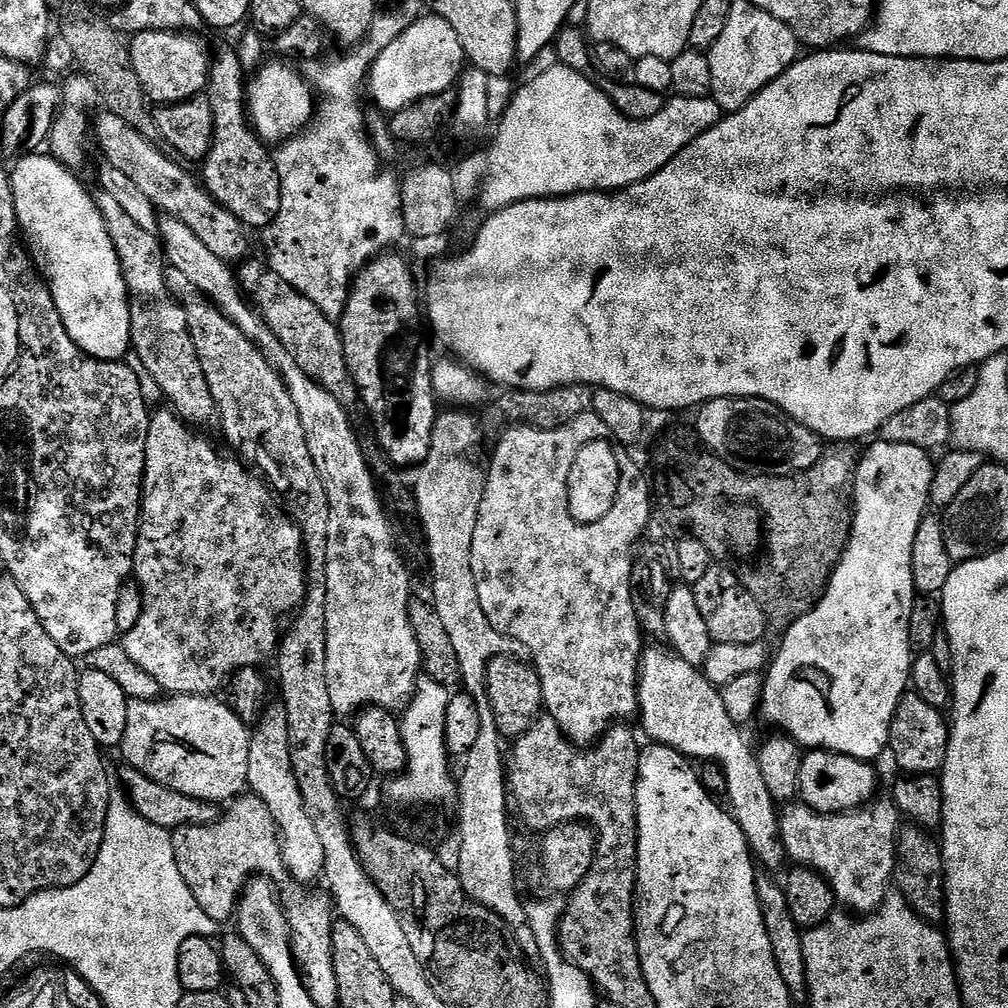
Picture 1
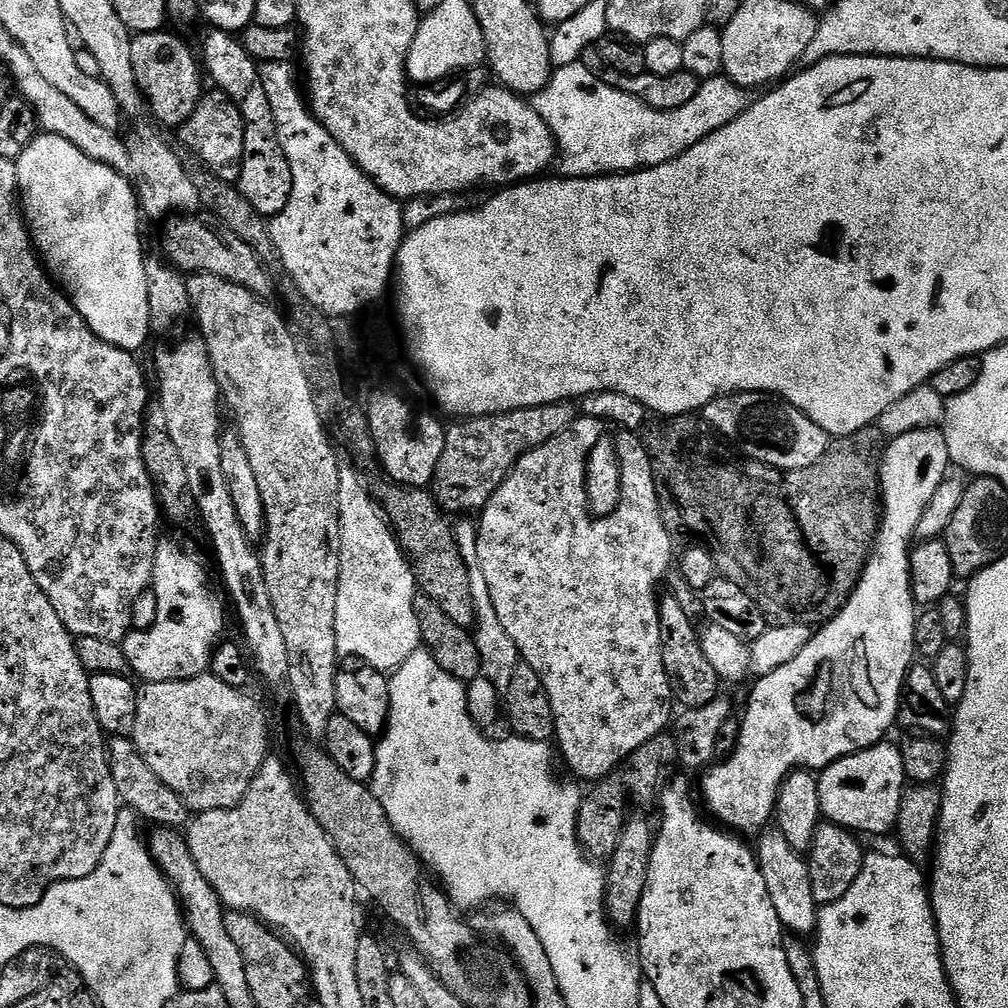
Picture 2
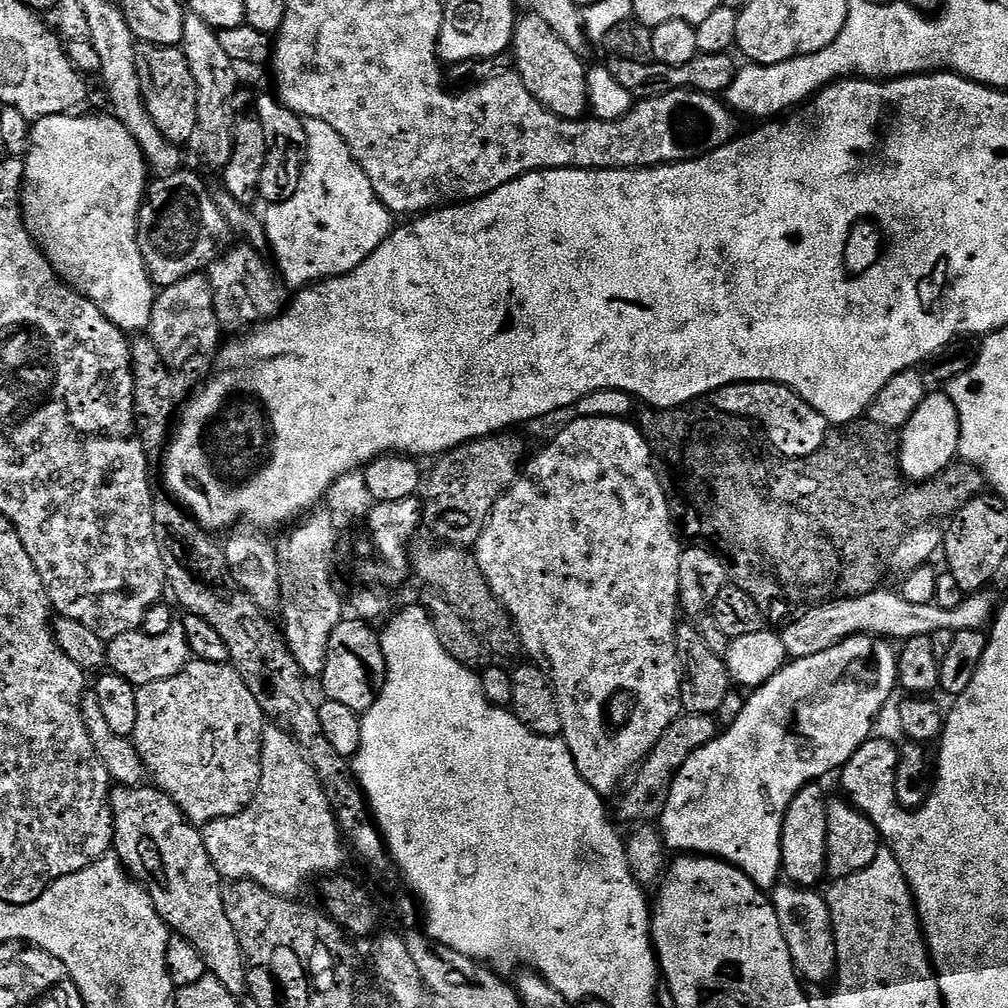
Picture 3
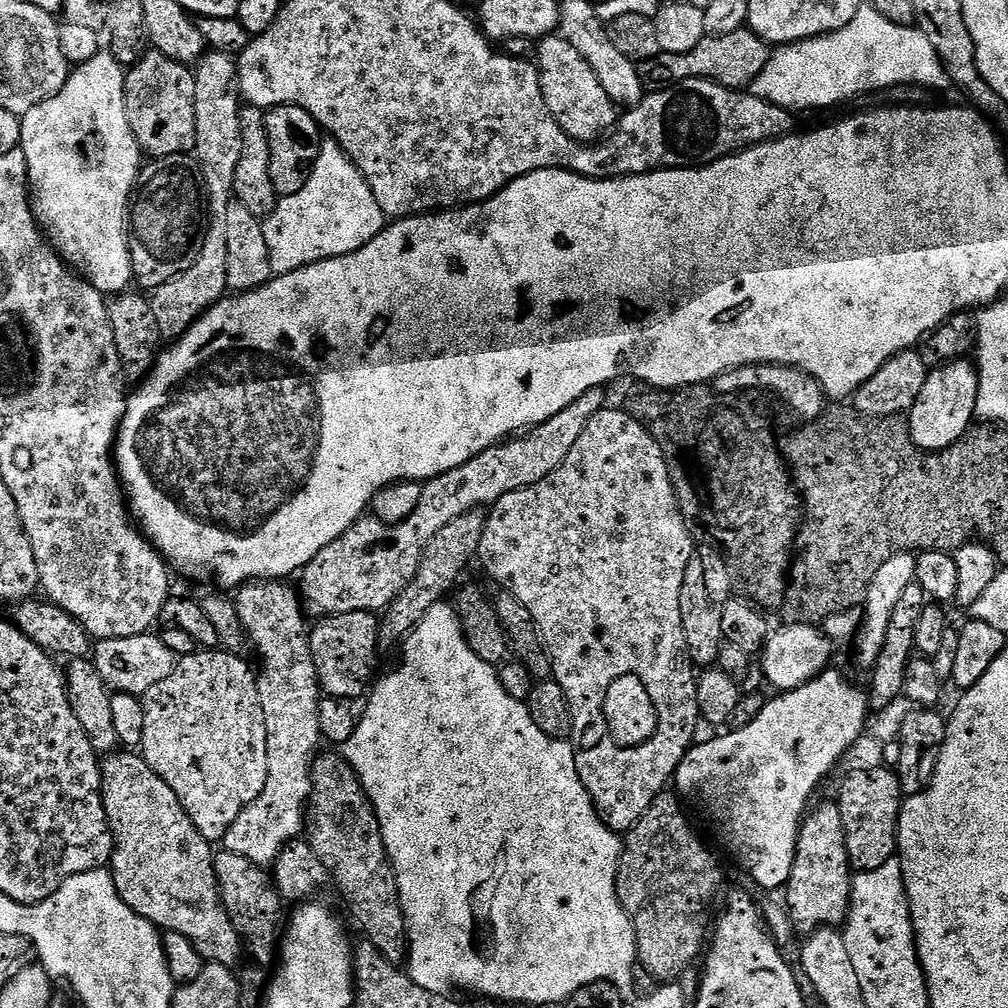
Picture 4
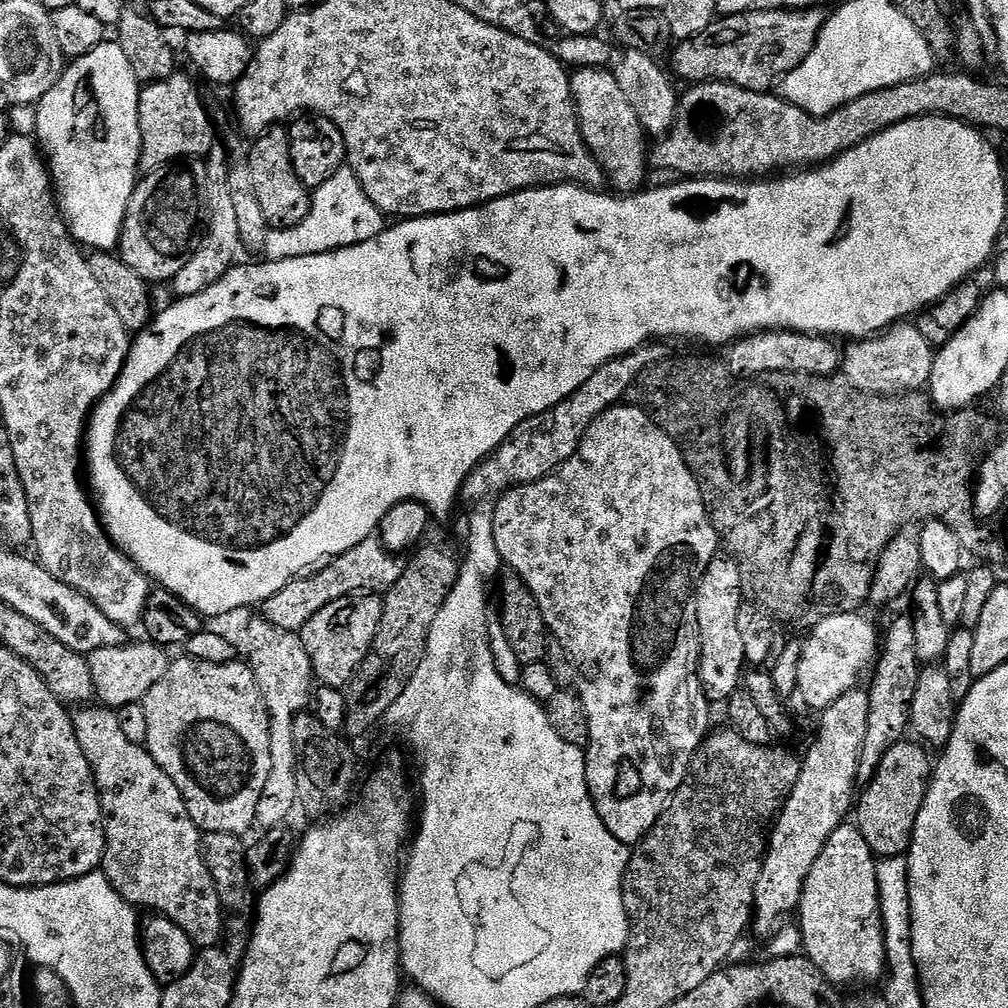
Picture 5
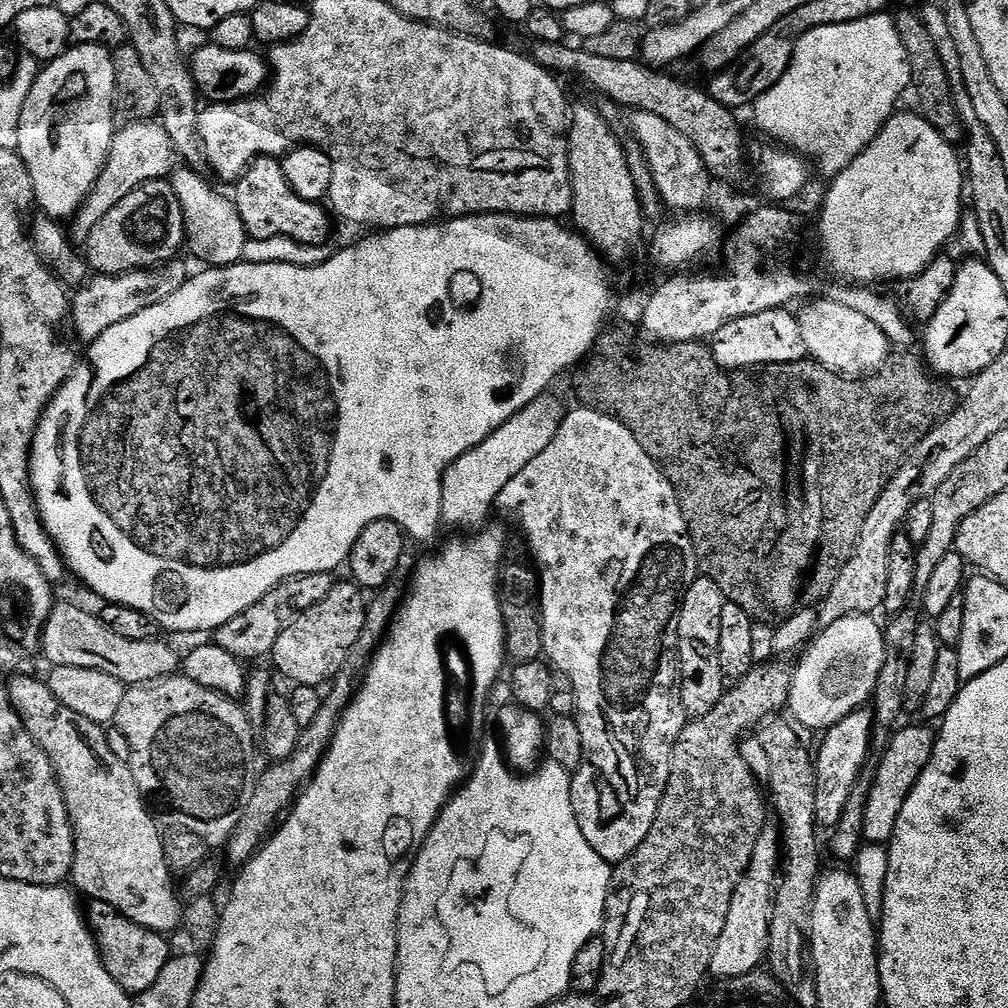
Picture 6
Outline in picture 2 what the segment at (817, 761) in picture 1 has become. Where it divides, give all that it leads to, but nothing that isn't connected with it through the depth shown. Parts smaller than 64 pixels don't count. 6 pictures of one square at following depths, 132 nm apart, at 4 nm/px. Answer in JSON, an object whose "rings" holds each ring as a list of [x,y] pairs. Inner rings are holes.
{"rings":[[[881,742],[861,752],[844,756],[835,760],[831,768],[823,769],[818,776],[816,797],[820,803],[821,817],[829,824],[838,824],[850,832],[868,836],[876,836],[879,832],[891,833],[896,826],[898,806],[902,802],[902,794],[906,787],[904,767],[900,757],[900,749],[895,743]]]}

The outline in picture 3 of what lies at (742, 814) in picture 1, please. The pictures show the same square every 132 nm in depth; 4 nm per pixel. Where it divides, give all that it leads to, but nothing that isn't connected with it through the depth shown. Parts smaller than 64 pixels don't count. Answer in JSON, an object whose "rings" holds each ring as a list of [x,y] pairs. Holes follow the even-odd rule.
{"rings":[[[781,882],[771,889],[770,899],[778,914],[778,926],[782,926],[782,938],[790,950],[792,965],[805,981],[824,984],[836,974],[836,939],[832,929],[832,915],[828,901],[819,891],[798,888],[791,882]]]}

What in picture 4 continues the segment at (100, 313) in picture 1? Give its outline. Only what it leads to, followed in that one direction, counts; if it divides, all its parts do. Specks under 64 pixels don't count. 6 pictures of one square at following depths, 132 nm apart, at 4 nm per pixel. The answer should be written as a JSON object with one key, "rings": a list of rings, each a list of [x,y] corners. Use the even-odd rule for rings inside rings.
{"rings":[[[101,50],[85,64],[75,65],[71,69],[67,82],[58,94],[34,106],[34,110],[22,117],[20,143],[28,162],[30,196],[34,201],[38,223],[61,261],[105,294],[127,293],[130,288],[128,283],[131,285],[134,280],[130,201],[141,179],[142,149],[130,126],[124,93],[125,75],[125,69],[111,51]]]}

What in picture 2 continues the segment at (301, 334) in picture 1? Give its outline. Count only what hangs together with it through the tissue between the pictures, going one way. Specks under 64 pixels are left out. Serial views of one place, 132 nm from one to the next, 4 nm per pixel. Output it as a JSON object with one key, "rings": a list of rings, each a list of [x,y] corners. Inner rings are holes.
{"rings":[[[173,214],[163,221],[164,233],[160,236],[160,248],[164,251],[163,259],[184,274],[209,272],[218,278],[226,278],[226,282],[232,282],[250,290],[258,297],[268,298],[268,295],[273,295],[273,277],[268,277],[269,269],[254,254],[254,250],[250,250],[250,246],[246,246],[246,242],[242,242],[242,238],[238,238],[229,228],[217,227],[211,219],[208,221],[203,218],[208,219],[200,214]]]}

